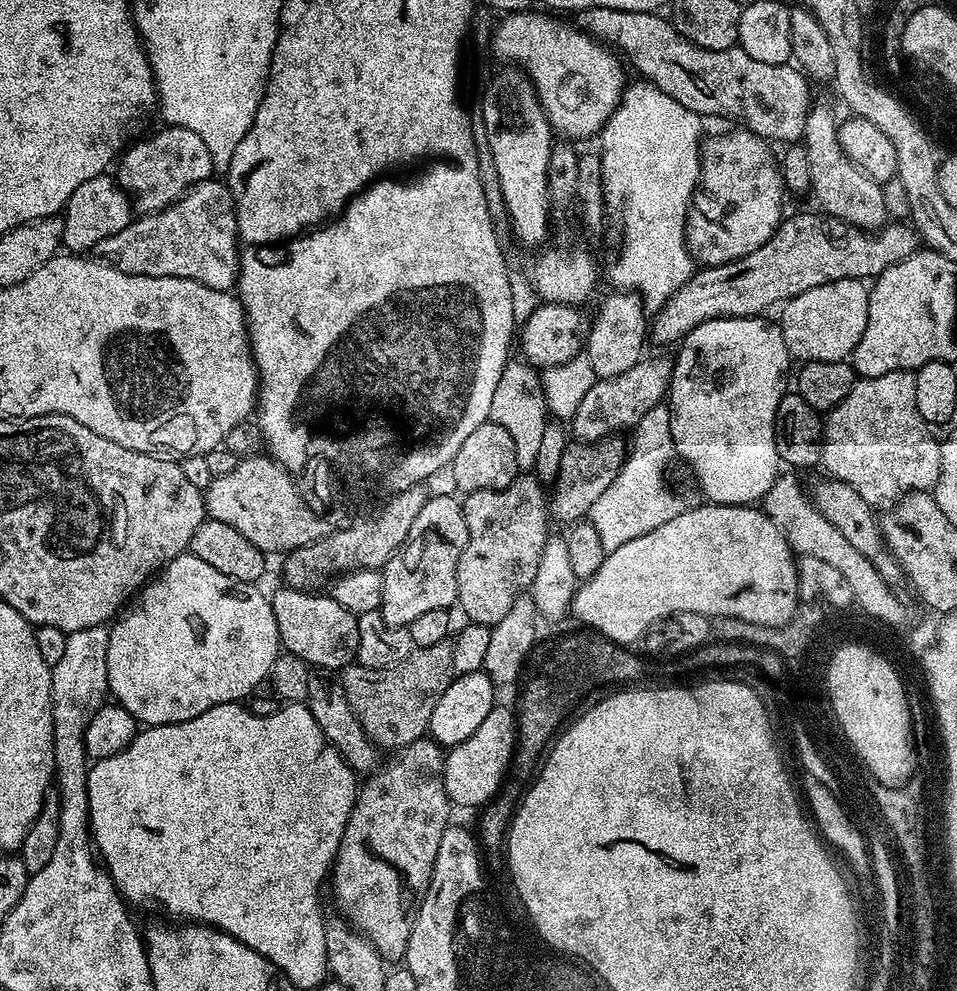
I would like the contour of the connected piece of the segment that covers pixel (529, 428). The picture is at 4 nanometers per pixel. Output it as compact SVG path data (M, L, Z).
M509 362L498 378L498 390L490 402L489 421L498 426L506 426L510 438L514 438L514 454L518 454L521 466L528 466L538 454L538 442L542 442L542 430L549 423L550 413L544 402L544 388L540 384L541 373L527 362Z

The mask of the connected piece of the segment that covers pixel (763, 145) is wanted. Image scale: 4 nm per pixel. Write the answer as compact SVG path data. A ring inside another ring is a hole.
M747 130L712 136L700 146L700 182L688 207L684 241L700 266L729 264L767 242L785 215L780 203L786 197L769 141Z

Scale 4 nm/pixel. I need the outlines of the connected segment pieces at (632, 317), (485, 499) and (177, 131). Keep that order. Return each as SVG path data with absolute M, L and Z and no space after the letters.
M612 290L612 293L600 304L600 309L590 320L590 329L586 341L586 355L590 366L594 366L594 374L602 380L618 378L618 374L626 374L630 366L645 359L644 336L646 340L646 309L643 300L635 292Z
M521 474L510 486L502 490L478 490L463 497L464 517L468 541L458 558L456 571L456 604L464 611L464 620L473 624L493 626L502 621L515 600L525 595L538 574L538 561L550 538L548 532L548 500L544 497L545 485L535 475Z
M164 126L161 129L161 132L145 140L137 139L119 157L114 172L120 187L128 193L133 205L144 214L170 206L183 198L195 184L209 179L214 172L210 150L206 150L206 142L202 142L194 130L186 130L182 126Z

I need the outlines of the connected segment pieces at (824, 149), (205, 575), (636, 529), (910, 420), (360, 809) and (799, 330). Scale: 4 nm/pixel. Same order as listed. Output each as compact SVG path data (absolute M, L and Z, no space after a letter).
M813 103L808 110L808 117L804 123L804 135L802 143L806 150L806 158L810 158L810 182L812 183L811 195L816 195L816 200L821 209L827 215L844 220L854 228L865 230L879 230L889 223L890 217L886 214L886 205L882 199L882 185L874 178L870 178L861 170L854 161L845 154L842 146L838 142L838 132L840 124L836 116L832 113L832 108L828 104Z
M190 551L182 553L170 563L160 569L158 575L149 580L130 603L111 621L108 628L110 646L106 650L106 674L108 675L108 690L114 697L115 703L120 704L141 725L177 724L186 722L190 718L198 718L206 710L210 710L219 704L235 704L247 701L247 696L256 687L263 685L268 679L268 672L274 666L276 657L281 655L280 635L278 634L278 622L274 622L274 610L272 601L267 595L259 592L256 584L243 584L234 578L226 578L226 574L218 574L214 566L202 562Z
M667 403L656 404L631 429L632 444L627 445L624 465L618 470L618 478L610 482L610 487L603 492L602 498L594 502L587 519L591 521L602 540L607 553L618 546L626 546L630 538L642 538L642 534L650 534L650 530L658 530L670 522L670 518L678 518L686 507L686 501L675 496L664 481L664 471L668 463L674 460L672 435L670 434L670 410Z
M891 372L877 380L857 379L856 385L827 413L823 421L822 468L833 480L854 486L862 498L873 508L880 510L891 506L910 492L928 492L935 489L940 474L940 440L932 437L929 425L918 414L916 405L916 373Z
M431 738L415 740L393 751L389 755L392 757L385 764L383 761L365 779L369 779L365 784L363 781L359 785L356 805L348 815L348 825L330 869L330 884L332 880L336 900L340 903L339 915L363 934L386 962L403 961L410 930L414 930L414 918L432 877L434 858L438 858L442 834L450 824L450 801L444 789L445 755L445 749Z
M839 280L822 286L814 286L783 305L784 313L778 317L782 338L786 338L789 357L796 362L817 360L818 362L847 361L866 330L868 317L868 288L864 280Z

